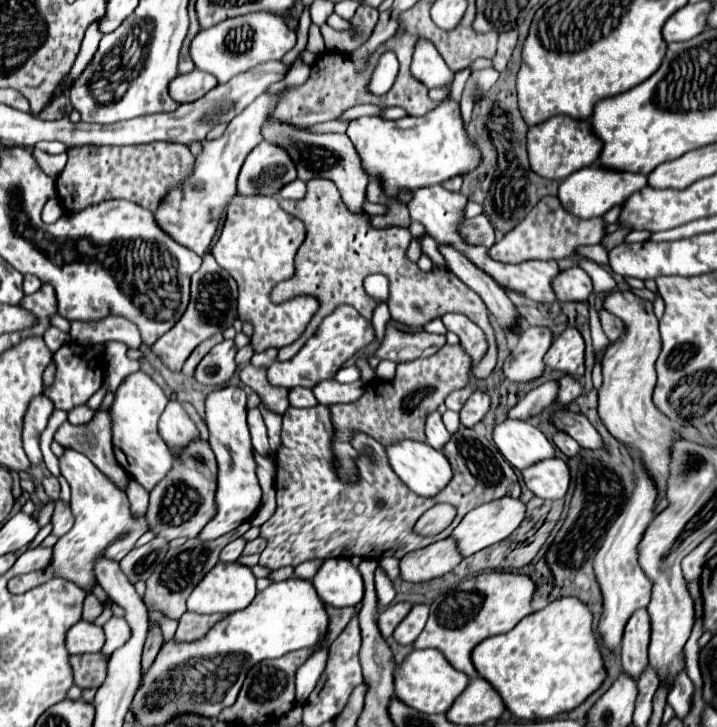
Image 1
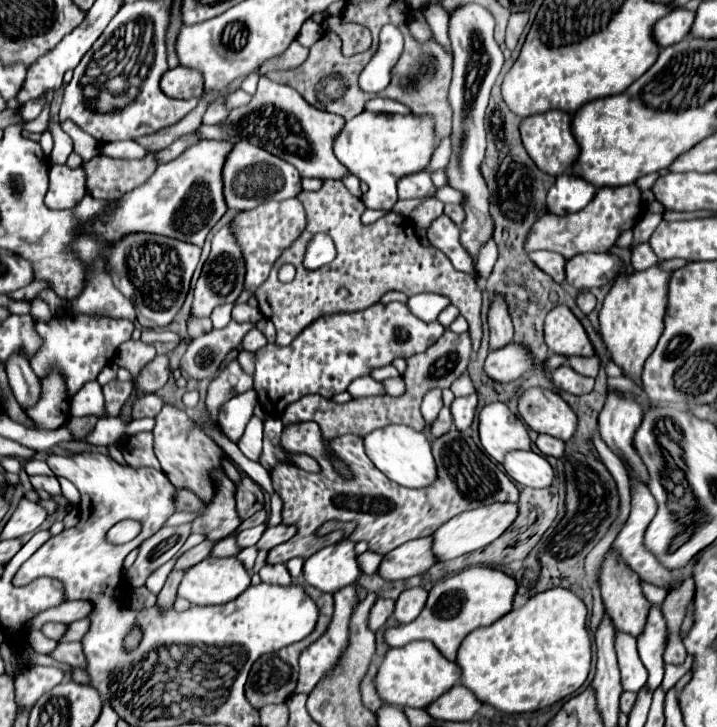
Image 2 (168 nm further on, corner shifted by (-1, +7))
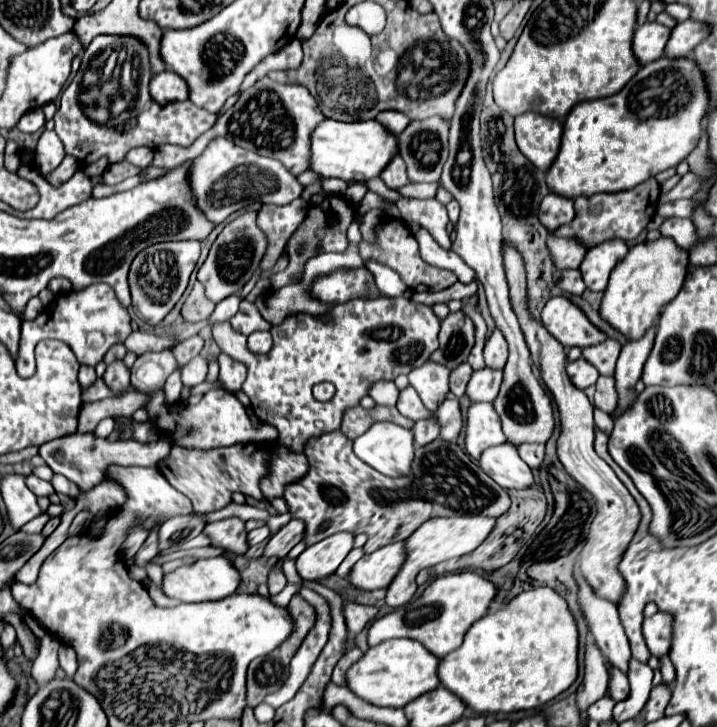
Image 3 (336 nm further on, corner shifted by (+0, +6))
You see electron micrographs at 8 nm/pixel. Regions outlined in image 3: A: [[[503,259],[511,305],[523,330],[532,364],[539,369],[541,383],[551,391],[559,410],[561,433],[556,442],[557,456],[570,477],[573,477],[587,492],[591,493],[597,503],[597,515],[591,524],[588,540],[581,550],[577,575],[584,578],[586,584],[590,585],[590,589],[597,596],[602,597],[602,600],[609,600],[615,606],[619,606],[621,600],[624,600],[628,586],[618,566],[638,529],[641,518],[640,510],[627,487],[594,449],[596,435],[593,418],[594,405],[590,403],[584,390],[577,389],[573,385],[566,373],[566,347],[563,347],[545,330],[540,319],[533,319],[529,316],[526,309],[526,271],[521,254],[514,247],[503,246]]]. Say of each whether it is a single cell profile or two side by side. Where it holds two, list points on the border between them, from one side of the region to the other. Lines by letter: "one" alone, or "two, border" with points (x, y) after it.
A: one

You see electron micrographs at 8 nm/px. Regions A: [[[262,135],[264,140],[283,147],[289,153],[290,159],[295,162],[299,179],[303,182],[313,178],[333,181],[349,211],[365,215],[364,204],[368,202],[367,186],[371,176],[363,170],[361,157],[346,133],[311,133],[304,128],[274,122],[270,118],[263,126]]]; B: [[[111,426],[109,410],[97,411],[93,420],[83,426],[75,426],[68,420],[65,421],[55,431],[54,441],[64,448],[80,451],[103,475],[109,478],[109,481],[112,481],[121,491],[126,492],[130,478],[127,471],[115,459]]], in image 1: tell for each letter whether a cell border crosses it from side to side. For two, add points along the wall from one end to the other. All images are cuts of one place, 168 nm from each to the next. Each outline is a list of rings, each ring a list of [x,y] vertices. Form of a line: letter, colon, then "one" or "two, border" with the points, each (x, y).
A: one
B: one

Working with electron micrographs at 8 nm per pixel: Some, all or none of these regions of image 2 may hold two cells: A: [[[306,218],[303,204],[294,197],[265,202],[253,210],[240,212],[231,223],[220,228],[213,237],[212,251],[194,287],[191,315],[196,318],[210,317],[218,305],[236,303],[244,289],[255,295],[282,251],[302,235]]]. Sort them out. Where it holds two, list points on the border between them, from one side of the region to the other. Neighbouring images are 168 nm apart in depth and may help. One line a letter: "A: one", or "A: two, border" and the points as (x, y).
A: two, border (231, 223), (234, 238), (241, 249), (242, 260), (245, 264), (245, 288)

